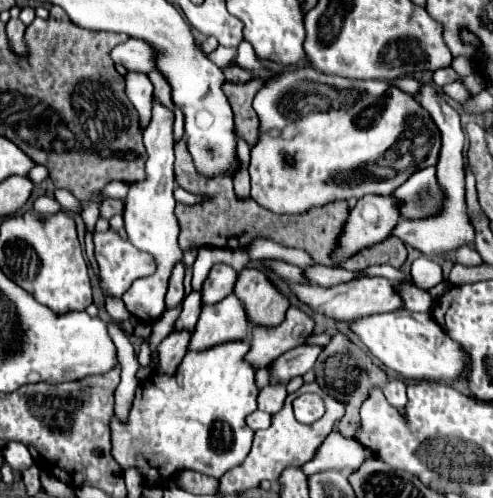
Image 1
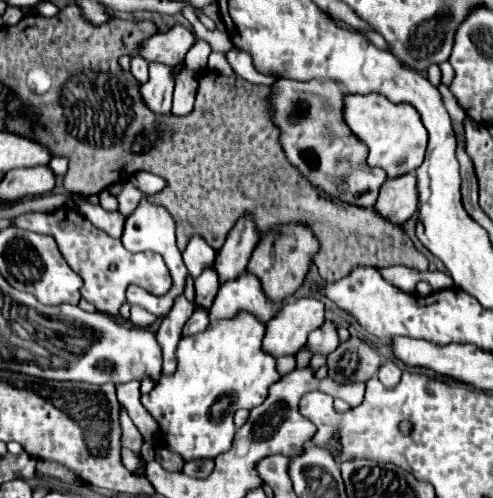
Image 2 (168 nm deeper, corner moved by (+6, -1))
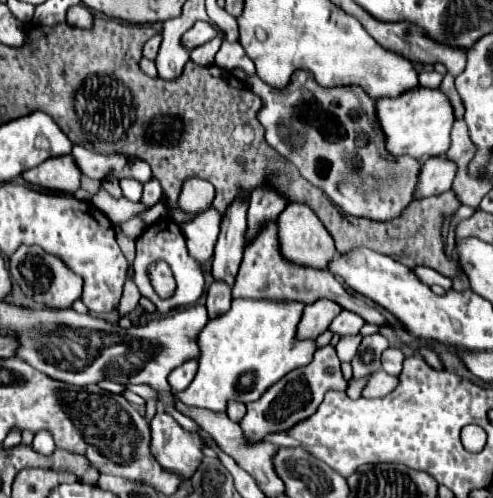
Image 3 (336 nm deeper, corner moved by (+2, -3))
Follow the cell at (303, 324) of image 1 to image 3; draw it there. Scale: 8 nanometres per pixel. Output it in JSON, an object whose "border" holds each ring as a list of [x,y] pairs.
{"border":[[[316,300],[314,304],[308,304],[304,308],[302,320],[296,330],[298,340],[314,340],[322,332],[328,330],[328,324],[342,312],[342,308],[336,302],[330,300]]]}

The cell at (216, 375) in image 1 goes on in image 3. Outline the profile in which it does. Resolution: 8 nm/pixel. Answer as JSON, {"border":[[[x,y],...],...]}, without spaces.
{"border":[[[234,300],[228,312],[210,320],[200,330],[198,372],[184,392],[176,392],[176,398],[186,406],[208,408],[212,412],[226,412],[230,400],[240,400],[242,404],[260,400],[290,370],[312,360],[316,350],[314,340],[296,340],[302,308],[304,304],[298,302]]]}

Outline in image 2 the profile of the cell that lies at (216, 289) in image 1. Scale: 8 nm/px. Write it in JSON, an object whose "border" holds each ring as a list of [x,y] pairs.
{"border":[[[242,216],[236,222],[236,228],[232,228],[232,234],[228,234],[226,244],[216,254],[216,270],[220,276],[220,282],[238,278],[258,244],[256,240],[258,228],[252,224],[252,216]]]}

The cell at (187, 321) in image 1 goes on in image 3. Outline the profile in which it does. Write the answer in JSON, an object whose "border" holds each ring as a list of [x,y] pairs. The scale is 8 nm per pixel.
{"border":[[[240,198],[234,202],[222,220],[222,230],[218,242],[214,246],[214,260],[212,260],[212,276],[228,286],[234,284],[238,266],[242,262],[244,252],[244,230],[246,230],[246,208],[248,198]]]}

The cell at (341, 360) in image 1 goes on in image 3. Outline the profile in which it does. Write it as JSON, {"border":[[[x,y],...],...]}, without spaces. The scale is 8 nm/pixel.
{"border":[[[382,334],[364,336],[358,350],[356,350],[356,356],[350,362],[352,364],[352,378],[358,380],[358,378],[378,372],[382,368],[380,356],[386,348],[388,348],[388,340]]]}

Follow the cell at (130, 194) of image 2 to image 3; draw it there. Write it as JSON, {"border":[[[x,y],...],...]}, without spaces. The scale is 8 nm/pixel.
{"border":[[[156,178],[152,182],[146,182],[144,184],[144,190],[142,190],[142,198],[140,198],[140,204],[144,204],[146,208],[158,204],[162,198],[162,190],[160,190],[160,184],[156,182]]]}

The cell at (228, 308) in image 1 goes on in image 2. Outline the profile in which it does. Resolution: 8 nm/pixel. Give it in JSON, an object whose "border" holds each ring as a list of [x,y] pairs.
{"border":[[[242,272],[238,278],[228,280],[220,286],[218,296],[210,308],[210,320],[232,318],[236,312],[246,310],[258,320],[268,322],[286,302],[272,302],[262,290],[262,284],[252,272]]]}

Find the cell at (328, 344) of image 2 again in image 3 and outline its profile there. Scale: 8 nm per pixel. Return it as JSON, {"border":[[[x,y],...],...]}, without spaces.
{"border":[[[342,310],[342,314],[332,320],[332,324],[330,324],[328,330],[330,330],[332,334],[340,336],[340,338],[342,338],[342,336],[354,336],[354,334],[358,334],[358,330],[360,330],[364,324],[366,324],[366,322],[364,322],[360,316]]]}

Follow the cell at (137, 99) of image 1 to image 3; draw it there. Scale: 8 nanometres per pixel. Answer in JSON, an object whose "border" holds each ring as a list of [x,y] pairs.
{"border":[[[158,34],[158,36],[154,36],[154,38],[150,38],[150,40],[144,44],[144,50],[142,50],[144,58],[148,58],[148,60],[154,60],[154,58],[156,58],[156,54],[158,54],[160,42],[162,42],[162,36],[160,36],[160,34]]]}

